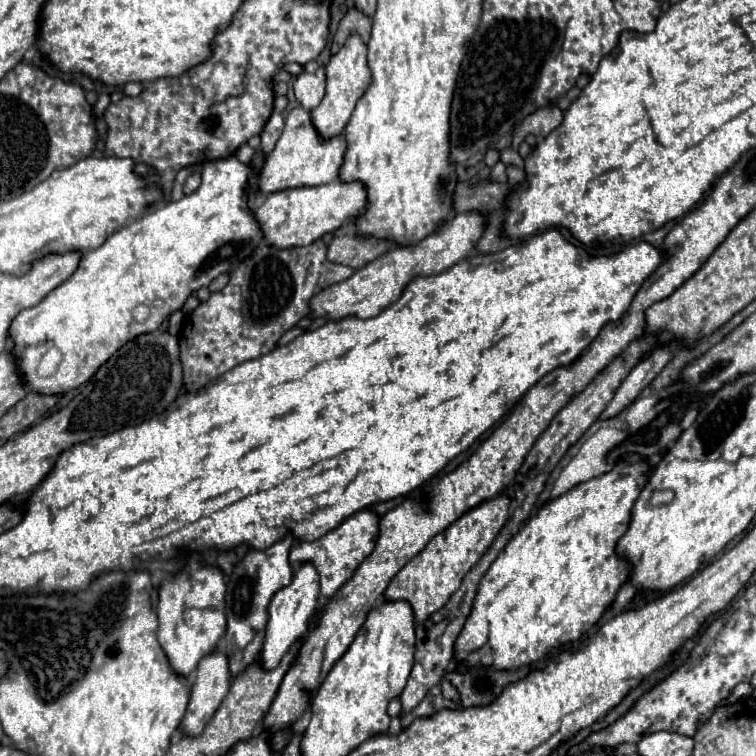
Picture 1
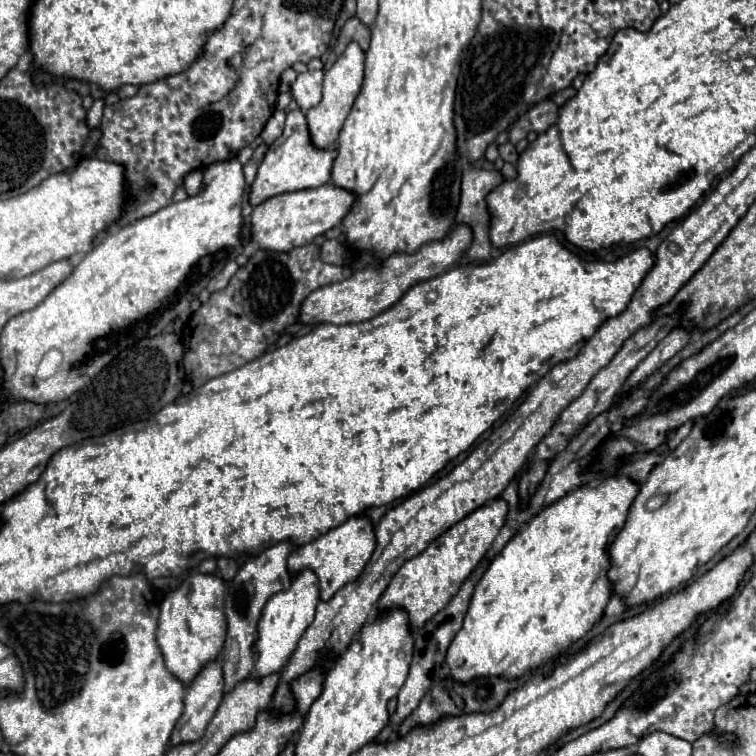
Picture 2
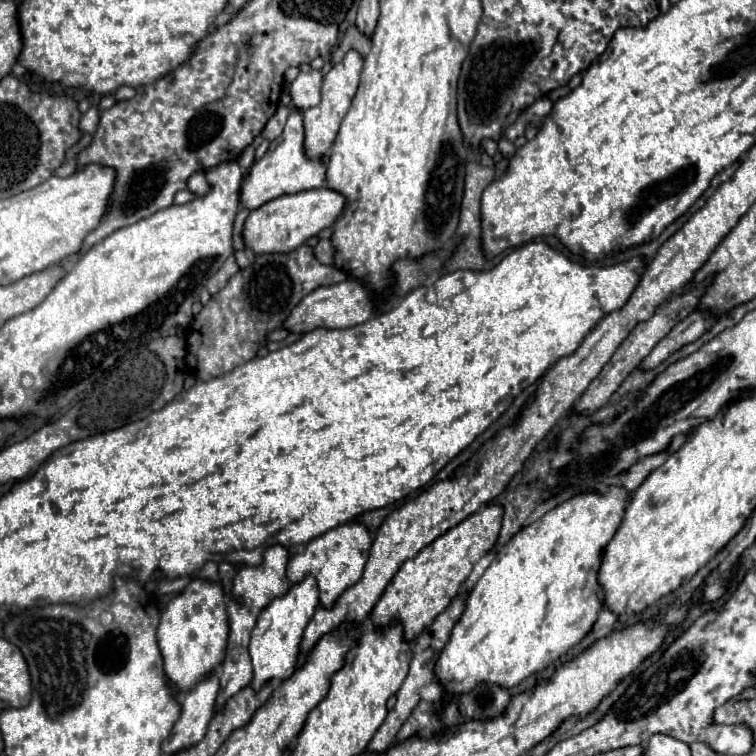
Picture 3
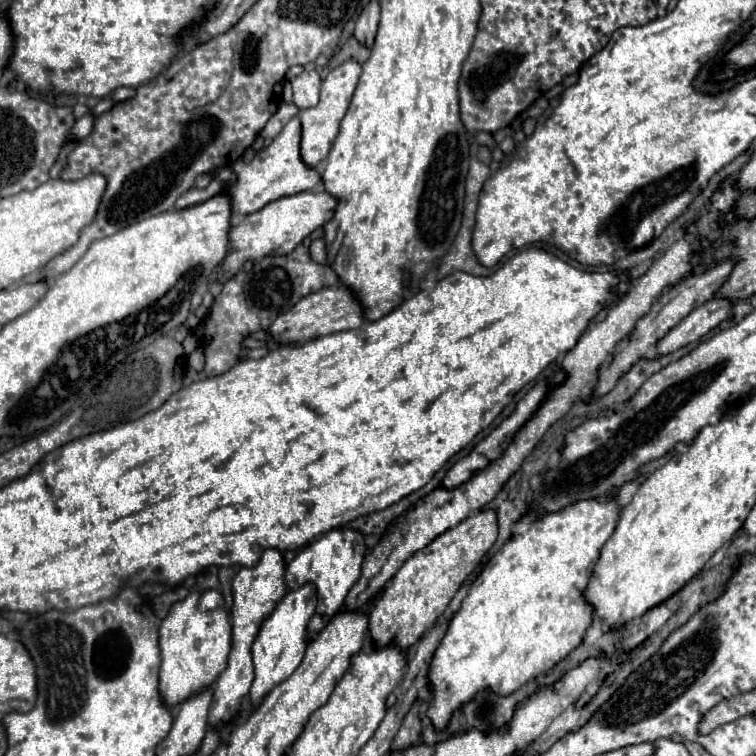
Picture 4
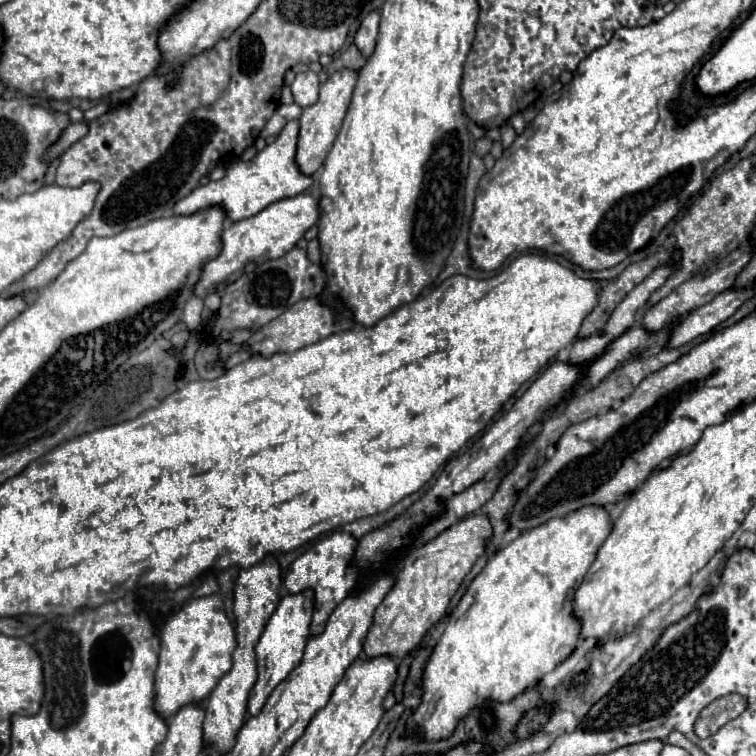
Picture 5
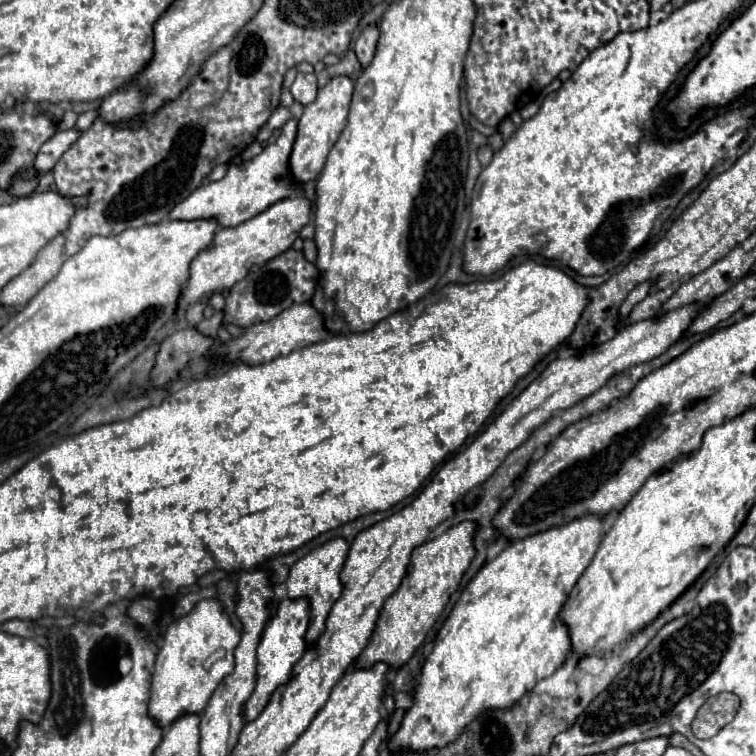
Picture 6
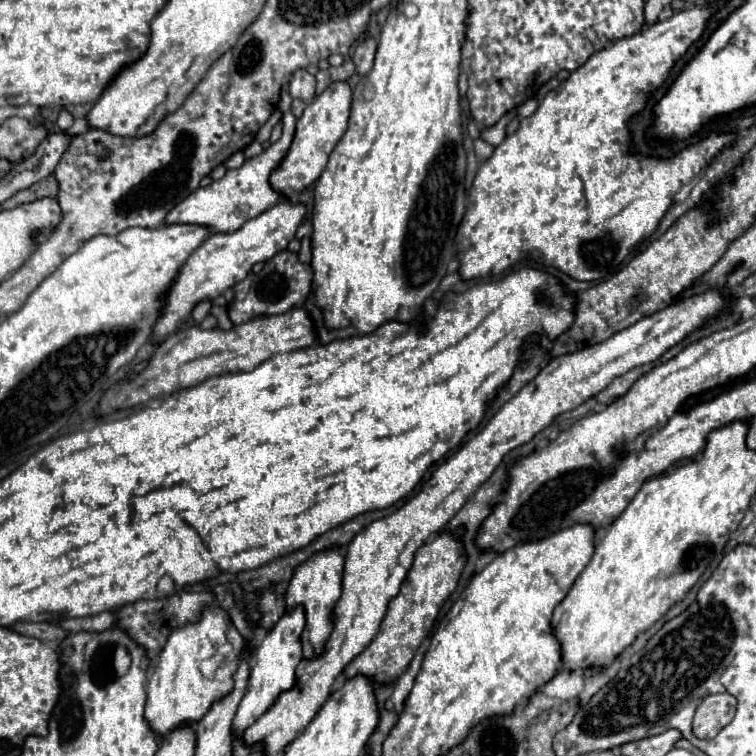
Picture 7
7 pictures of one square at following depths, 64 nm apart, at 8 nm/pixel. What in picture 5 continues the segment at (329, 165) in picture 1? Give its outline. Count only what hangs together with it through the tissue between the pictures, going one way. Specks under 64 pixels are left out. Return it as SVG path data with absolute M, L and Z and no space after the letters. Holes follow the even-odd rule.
M290 120L282 134L276 136L276 140L272 144L268 144L262 152L258 152L252 160L242 162L242 160L234 160L232 164L226 166L226 176L218 182L208 182L206 186L198 186L194 188L186 198L182 198L180 202L176 202L174 206L174 214L192 214L198 210L204 210L208 206L220 204L226 210L226 216L230 220L242 220L242 218L250 218L254 214L258 214L262 208L266 208L268 204L288 198L288 196L296 196L302 194L304 190L308 190L314 184L314 176L306 176L300 172L298 164L296 164L296 142L298 142L298 120Z

